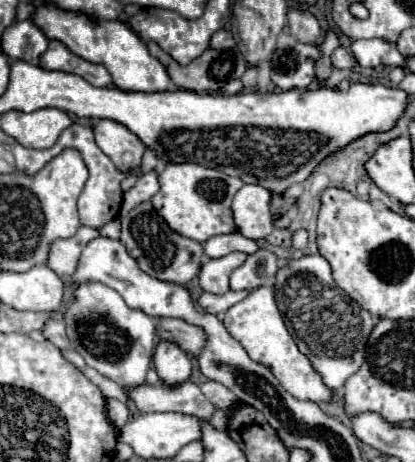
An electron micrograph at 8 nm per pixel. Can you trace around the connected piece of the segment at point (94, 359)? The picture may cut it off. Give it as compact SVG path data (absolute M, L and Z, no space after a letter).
M83 284L75 292L75 302L63 314L71 348L75 348L89 366L111 378L125 390L145 384L155 348L153 318L141 310L131 310L125 300L105 284Z

